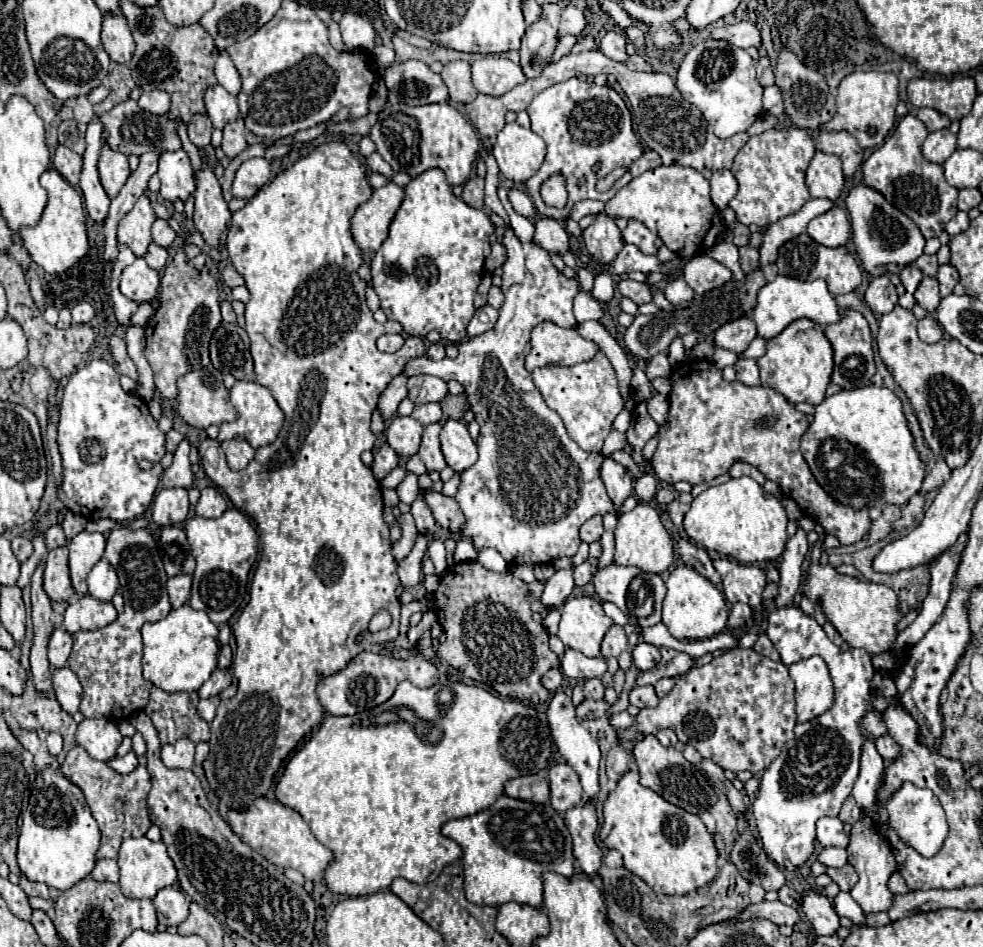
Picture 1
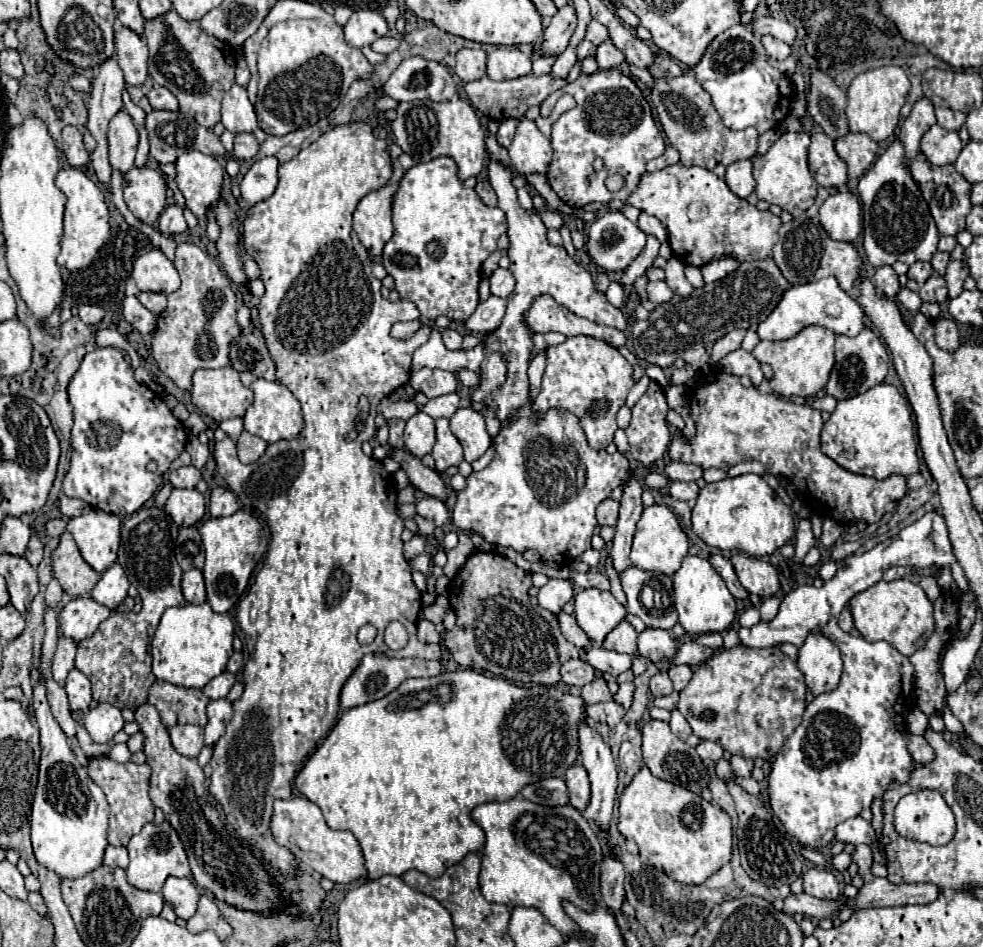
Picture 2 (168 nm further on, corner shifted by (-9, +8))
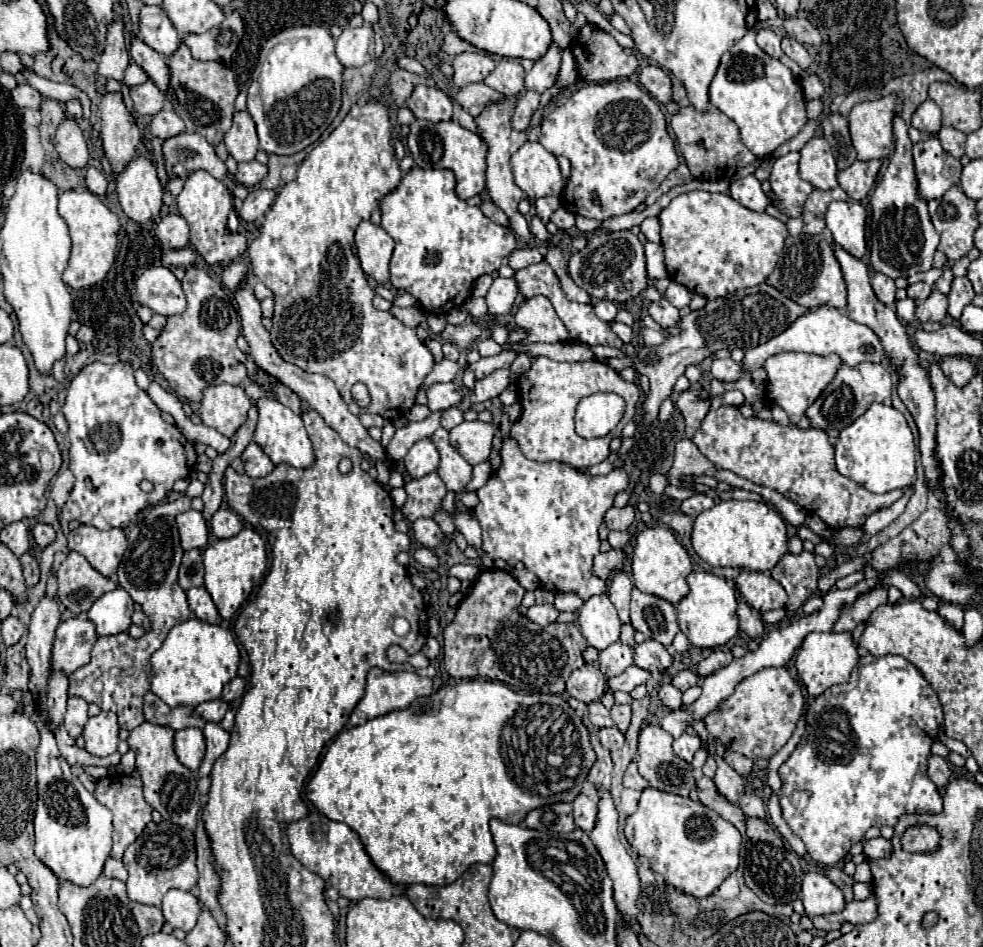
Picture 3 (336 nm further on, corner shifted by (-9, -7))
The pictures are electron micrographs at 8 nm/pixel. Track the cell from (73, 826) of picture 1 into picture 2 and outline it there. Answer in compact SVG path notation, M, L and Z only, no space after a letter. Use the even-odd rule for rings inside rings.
M41 677L33 687L33 711L41 731L41 761L39 783L31 813L31 841L35 857L41 865L55 871L59 877L77 879L97 869L103 863L107 847L109 803L105 793L89 779L83 765L67 745L65 733L59 729L47 703L47 689Z

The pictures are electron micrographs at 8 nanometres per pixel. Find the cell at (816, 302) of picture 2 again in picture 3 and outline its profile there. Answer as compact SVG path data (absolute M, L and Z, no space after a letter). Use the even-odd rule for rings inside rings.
M823 304L819 308L811 308L803 316L799 316L785 332L781 332L779 336L771 338L763 346L757 346L757 348L747 350L747 354L745 354L745 366L751 372L751 370L763 366L763 362L769 356L783 354L783 352L811 352L811 354L819 354L819 356L825 356L825 354L835 352L849 366L855 366L861 360L881 362L883 366L887 366L887 356L885 356L885 352L881 348L879 338L873 334L873 330L867 328L867 326L863 326L863 324L857 324L857 322L849 320L837 308L831 308L827 304Z

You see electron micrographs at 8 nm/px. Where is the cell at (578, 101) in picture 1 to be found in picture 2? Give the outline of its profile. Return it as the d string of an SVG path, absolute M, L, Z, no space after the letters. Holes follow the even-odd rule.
M607 69L595 71L593 75L581 73L573 83L551 93L541 105L541 115L547 117L557 99L565 93L575 97L577 105L565 111L553 123L553 161L547 171L549 185L559 195L559 199L573 209L585 207L593 201L625 201L637 189L645 173L645 165L665 153L665 139L655 125L651 105L631 77L623 75L619 69ZM597 157L601 157L605 163L599 173L593 171L593 161ZM615 173L625 177L625 187L619 193L609 193L605 179Z

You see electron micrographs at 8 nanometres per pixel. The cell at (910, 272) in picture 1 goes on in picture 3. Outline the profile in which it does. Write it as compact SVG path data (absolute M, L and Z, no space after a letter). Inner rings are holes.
M915 282L907 286L907 296L913 300L925 300L929 294L931 294L931 286L925 282Z

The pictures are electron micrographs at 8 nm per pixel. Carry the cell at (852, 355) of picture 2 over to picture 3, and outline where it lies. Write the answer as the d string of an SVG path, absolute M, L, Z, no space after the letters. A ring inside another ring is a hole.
M867 360L855 368L841 364L833 382L821 392L821 396L807 408L805 414L809 416L811 426L815 428L825 430L825 426L831 424L835 430L843 430L847 428L847 424L855 422L873 402L885 402L891 396L891 388L893 388L891 376L881 364L867 362Z

